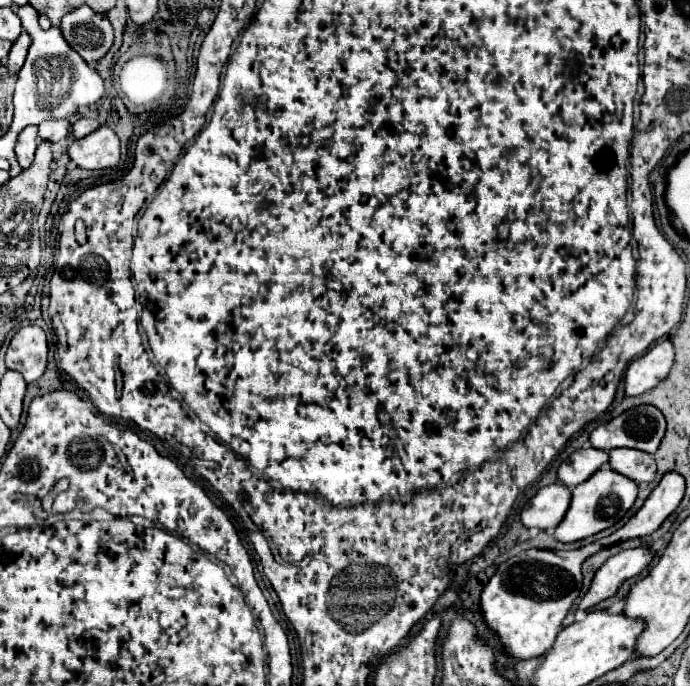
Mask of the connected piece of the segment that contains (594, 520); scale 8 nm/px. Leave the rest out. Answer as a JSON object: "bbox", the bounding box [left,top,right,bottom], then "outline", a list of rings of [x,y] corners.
{"bbox":[554,468,638,542],"outline":[[[600,468],[584,484],[578,484],[576,488],[572,488],[570,506],[566,510],[566,516],[558,524],[554,538],[560,542],[576,542],[614,526],[632,508],[636,494],[638,494],[638,486],[632,480],[628,480],[626,476],[620,476],[610,468]]]}

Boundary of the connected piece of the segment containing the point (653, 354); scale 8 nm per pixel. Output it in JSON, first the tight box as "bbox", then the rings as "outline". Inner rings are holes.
{"bbox":[624,340,674,396],"outline":[[[668,340],[654,344],[648,348],[644,356],[638,356],[630,362],[624,374],[624,392],[626,396],[640,396],[654,388],[664,376],[668,376],[668,368],[672,368],[674,348]]]}

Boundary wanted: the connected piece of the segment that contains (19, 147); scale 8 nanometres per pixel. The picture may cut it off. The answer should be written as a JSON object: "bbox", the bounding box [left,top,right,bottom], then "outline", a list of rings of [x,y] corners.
{"bbox":[14,126,38,168],"outline":[[[36,126],[24,128],[18,134],[18,140],[16,140],[16,146],[14,146],[14,154],[16,154],[20,168],[28,168],[32,164],[36,146],[38,146],[38,128]]]}

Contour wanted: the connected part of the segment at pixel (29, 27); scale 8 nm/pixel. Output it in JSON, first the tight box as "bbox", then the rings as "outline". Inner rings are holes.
{"bbox":[18,4,42,34],"outline":[[[24,4],[18,8],[18,16],[22,18],[22,26],[28,34],[38,34],[42,28],[38,26],[38,12],[30,6],[30,4]]]}

